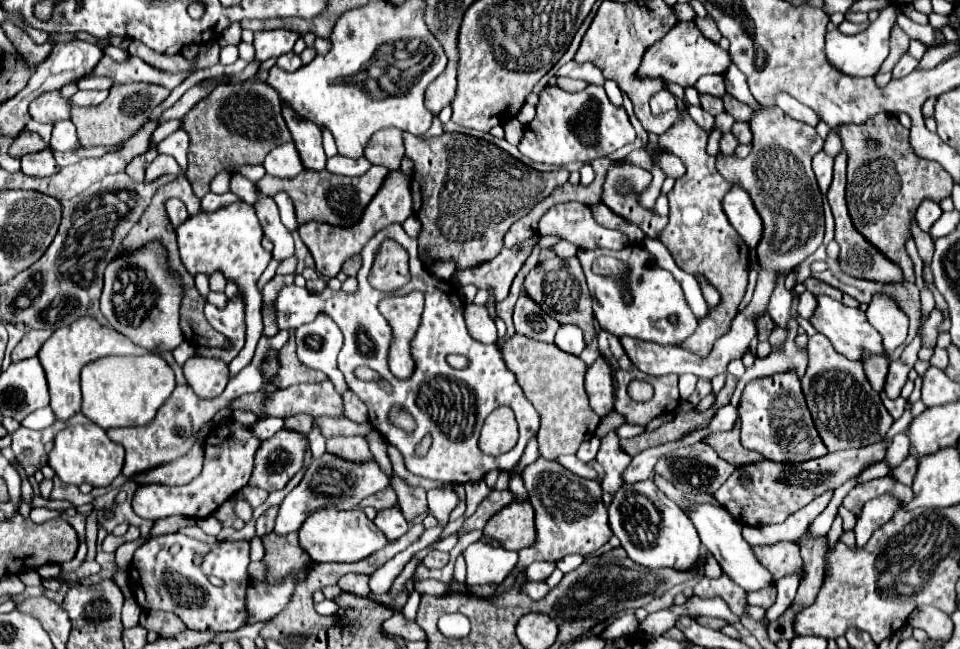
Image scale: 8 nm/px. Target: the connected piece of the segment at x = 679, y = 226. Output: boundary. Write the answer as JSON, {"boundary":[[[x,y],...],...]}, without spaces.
{"boundary":[[[681,112],[681,122],[677,122],[669,132],[659,136],[659,146],[677,154],[687,172],[679,178],[669,192],[669,224],[661,234],[661,242],[669,248],[675,262],[689,274],[703,274],[723,296],[723,302],[709,312],[705,320],[699,320],[699,326],[691,338],[683,342],[683,348],[691,350],[697,356],[709,356],[713,344],[725,336],[731,328],[731,322],[737,314],[739,302],[747,288],[749,274],[749,248],[733,232],[729,220],[725,220],[725,212],[721,210],[721,200],[725,192],[729,192],[731,182],[727,182],[715,166],[715,158],[707,154],[707,132],[703,132],[687,112]]]}

